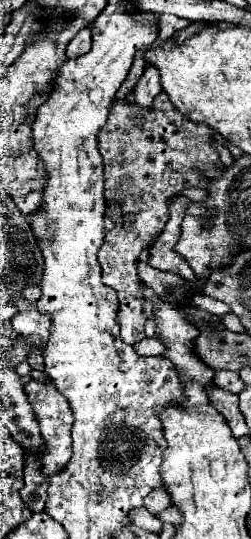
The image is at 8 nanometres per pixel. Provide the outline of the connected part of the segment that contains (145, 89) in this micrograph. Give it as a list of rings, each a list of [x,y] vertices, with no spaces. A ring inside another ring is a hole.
[[[153,65],[145,67],[145,73],[141,75],[141,79],[133,87],[133,91],[135,91],[135,103],[139,103],[141,107],[149,107],[151,99],[161,93],[161,83],[155,83],[155,67]]]

